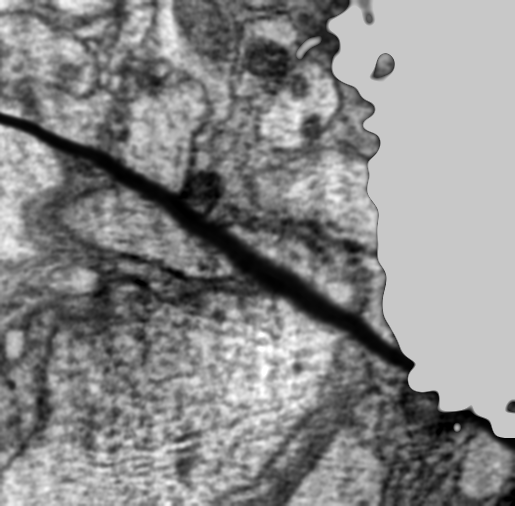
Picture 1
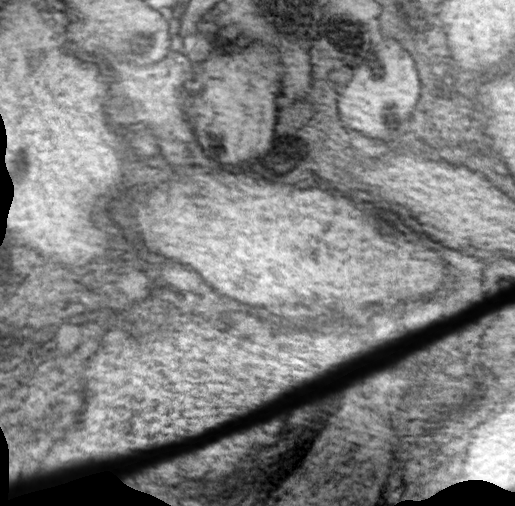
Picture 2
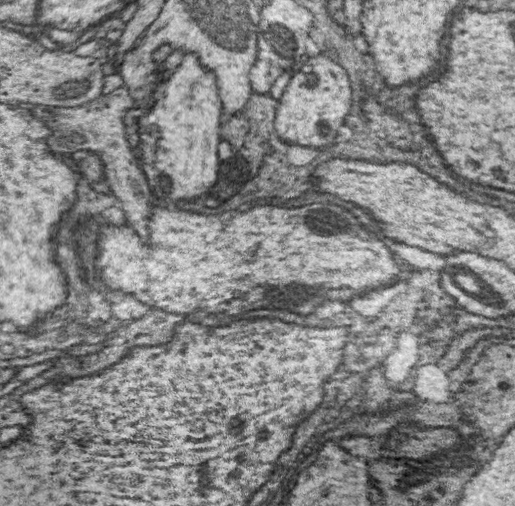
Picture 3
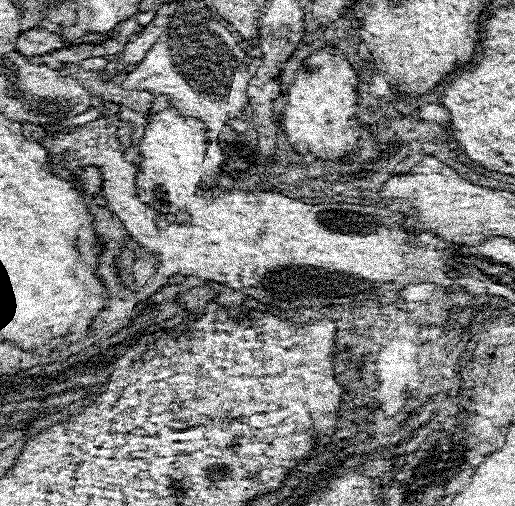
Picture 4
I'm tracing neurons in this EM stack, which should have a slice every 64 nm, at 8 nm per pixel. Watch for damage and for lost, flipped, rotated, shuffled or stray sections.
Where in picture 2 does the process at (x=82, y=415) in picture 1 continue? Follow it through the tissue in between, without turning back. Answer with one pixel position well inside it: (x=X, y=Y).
(x=197, y=425)

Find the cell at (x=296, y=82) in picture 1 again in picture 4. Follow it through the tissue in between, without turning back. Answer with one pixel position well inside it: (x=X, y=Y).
(x=321, y=115)

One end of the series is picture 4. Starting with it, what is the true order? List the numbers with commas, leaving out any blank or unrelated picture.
4, 3, 2, 1

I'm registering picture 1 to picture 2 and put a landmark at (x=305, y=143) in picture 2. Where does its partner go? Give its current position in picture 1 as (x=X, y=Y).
(x=221, y=178)

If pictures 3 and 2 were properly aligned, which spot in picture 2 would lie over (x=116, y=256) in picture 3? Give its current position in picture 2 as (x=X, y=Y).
(x=175, y=225)

